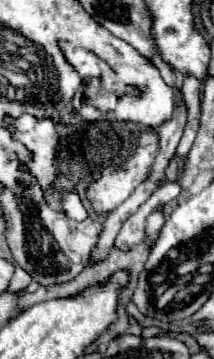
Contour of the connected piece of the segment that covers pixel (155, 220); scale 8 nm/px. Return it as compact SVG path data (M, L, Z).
M159 208L159 210L155 210L155 212L147 218L147 228L145 228L145 234L147 234L145 238L147 238L147 242L149 242L149 238L155 238L155 236L159 234L159 230L161 230L163 222L165 222L165 216L163 216L161 208Z

